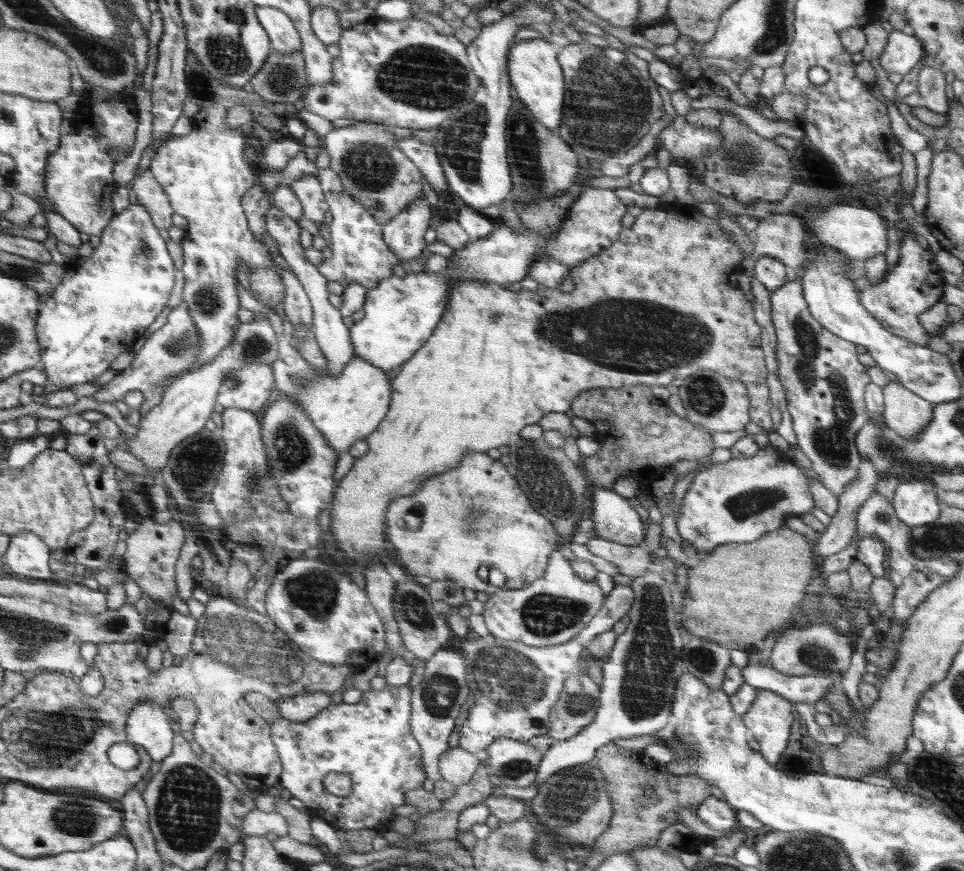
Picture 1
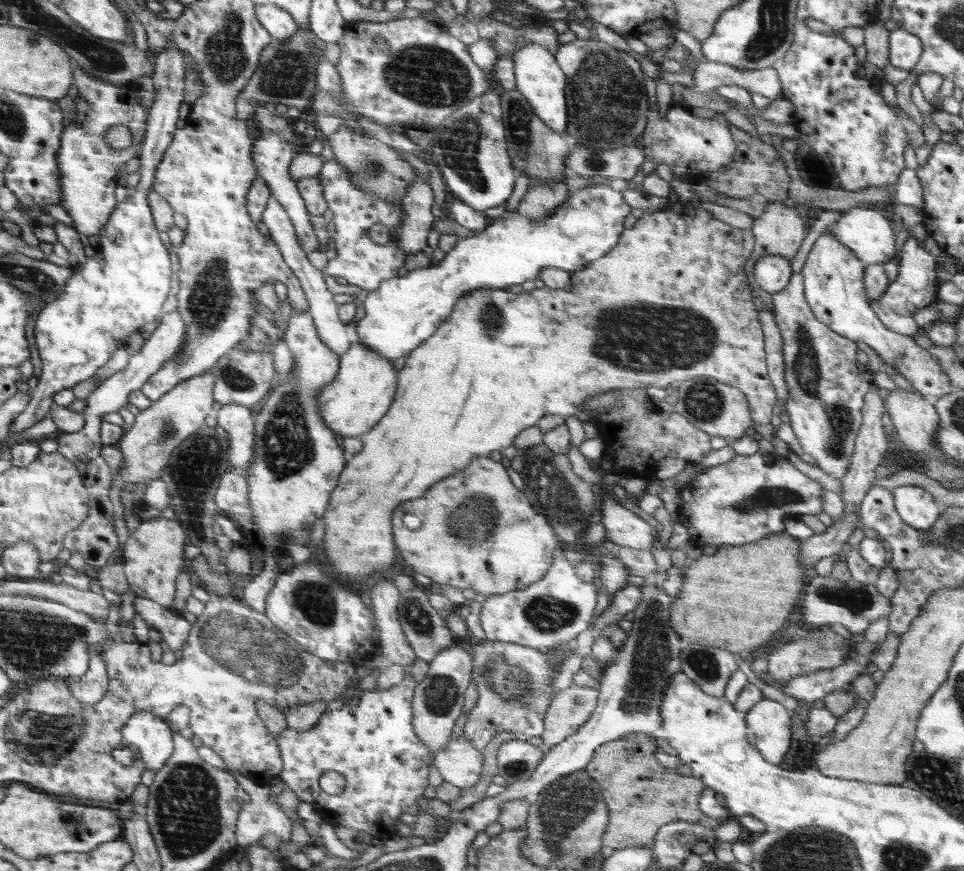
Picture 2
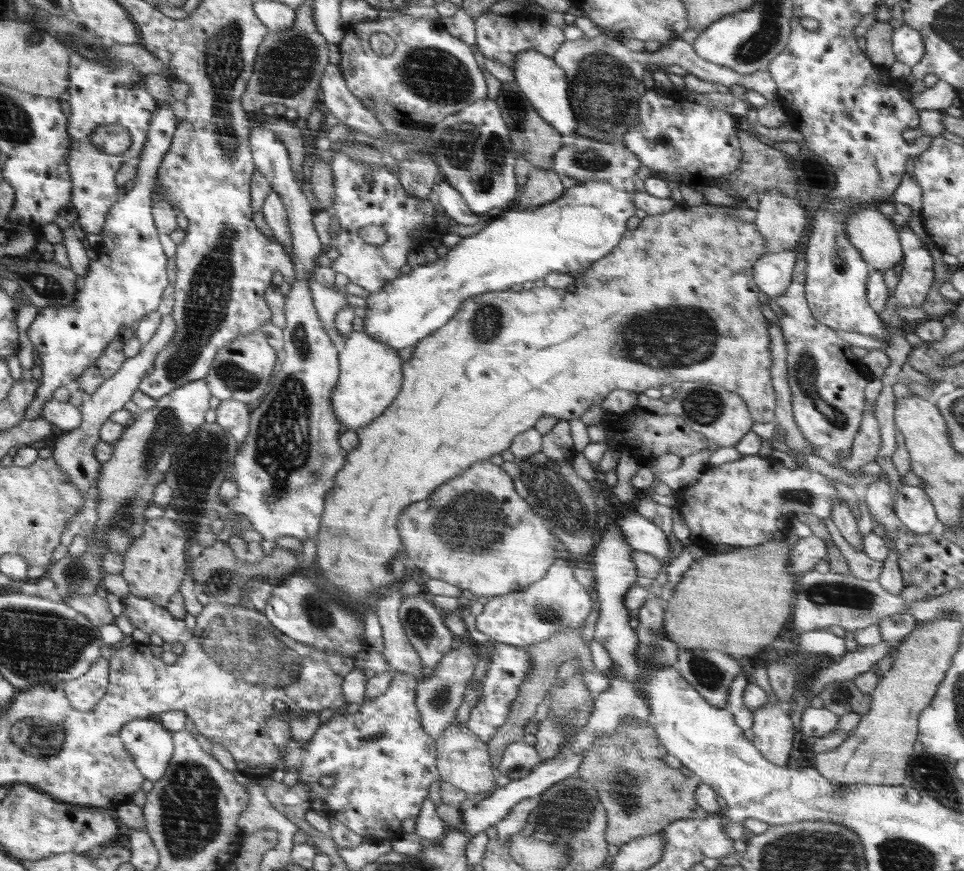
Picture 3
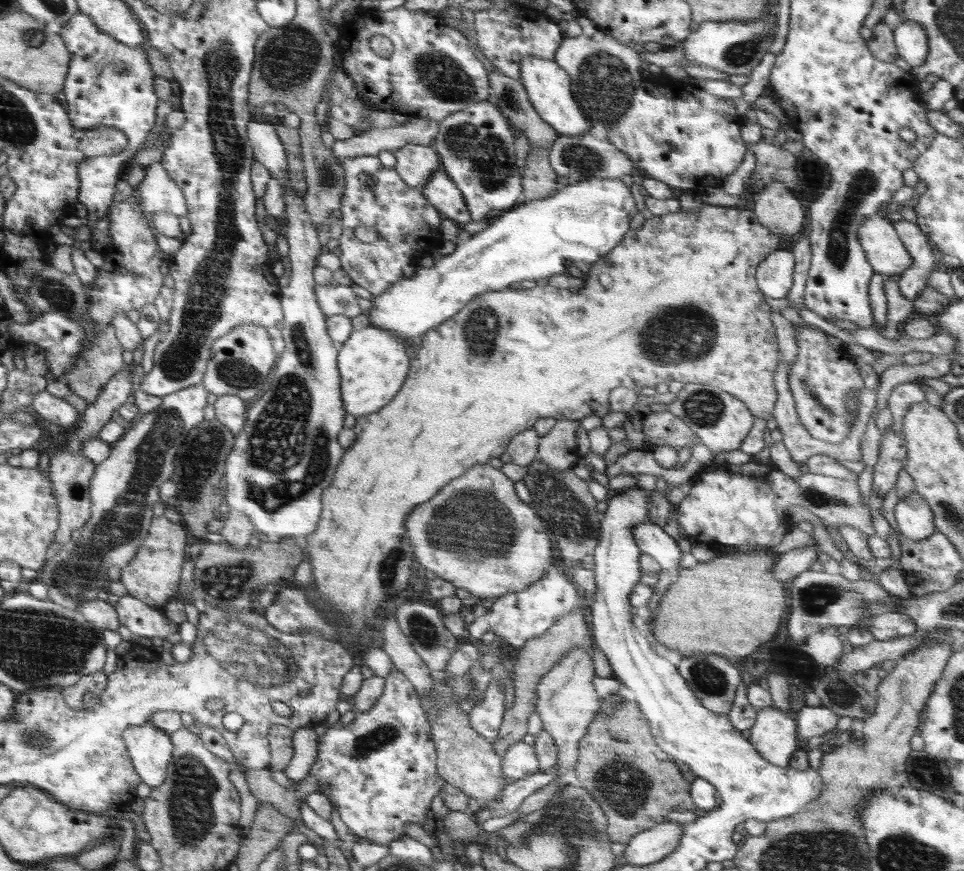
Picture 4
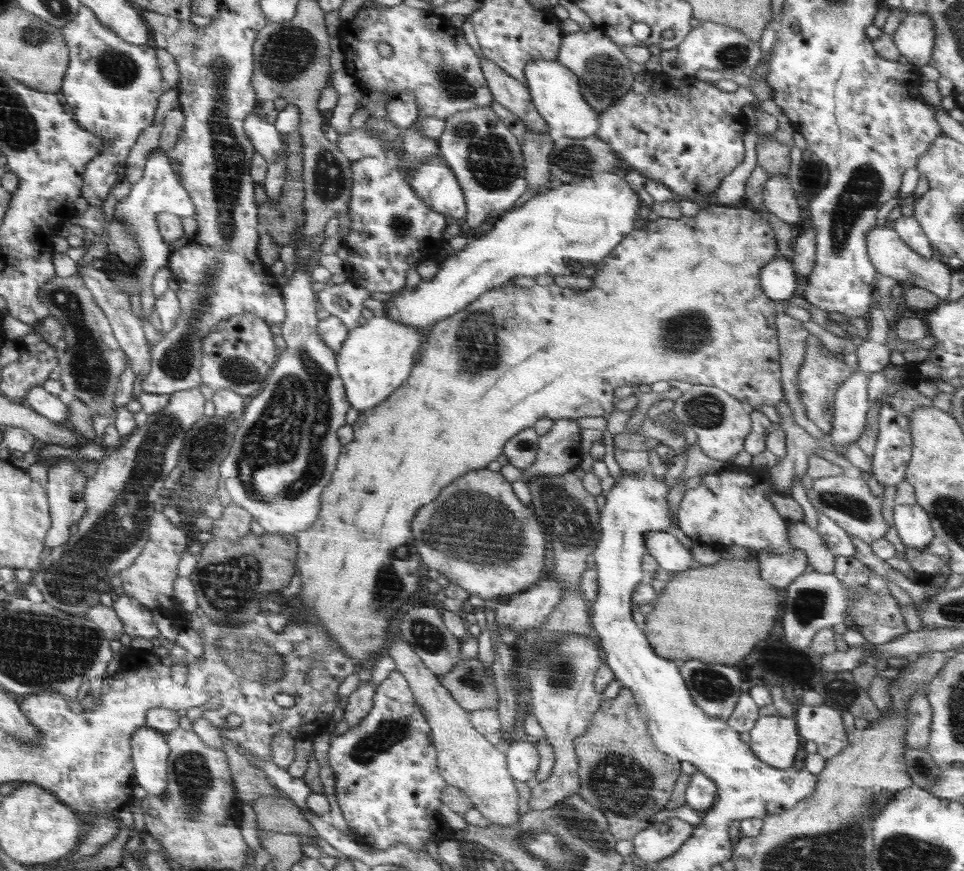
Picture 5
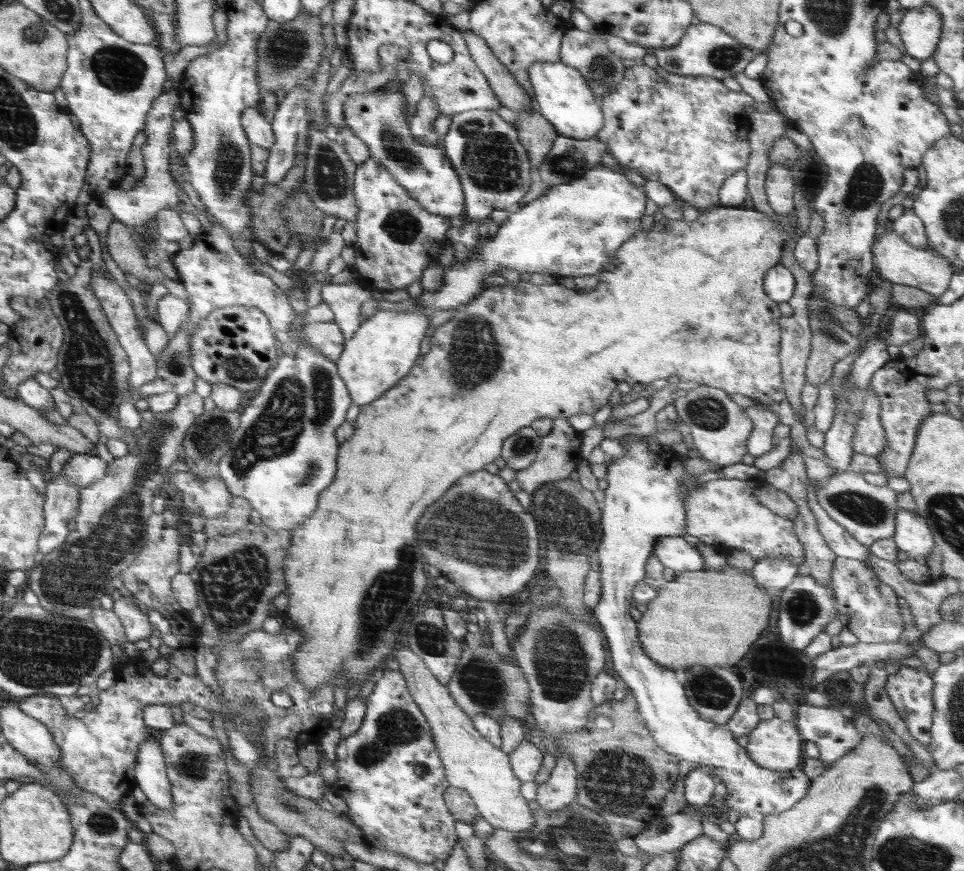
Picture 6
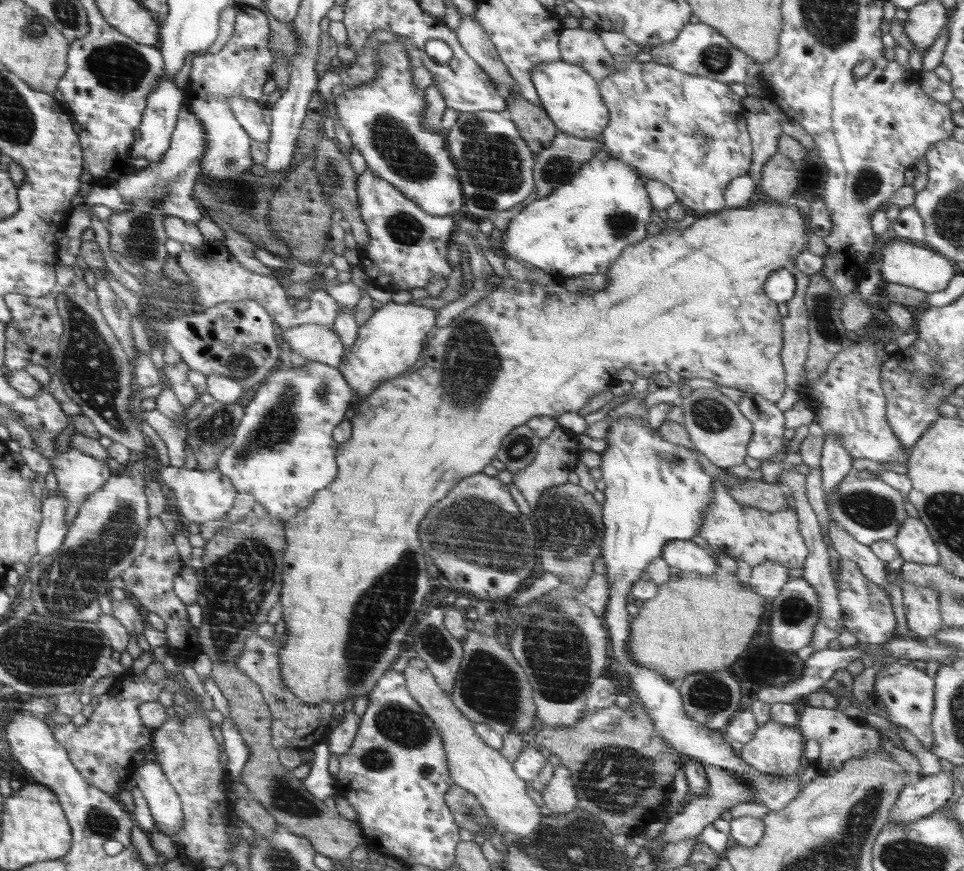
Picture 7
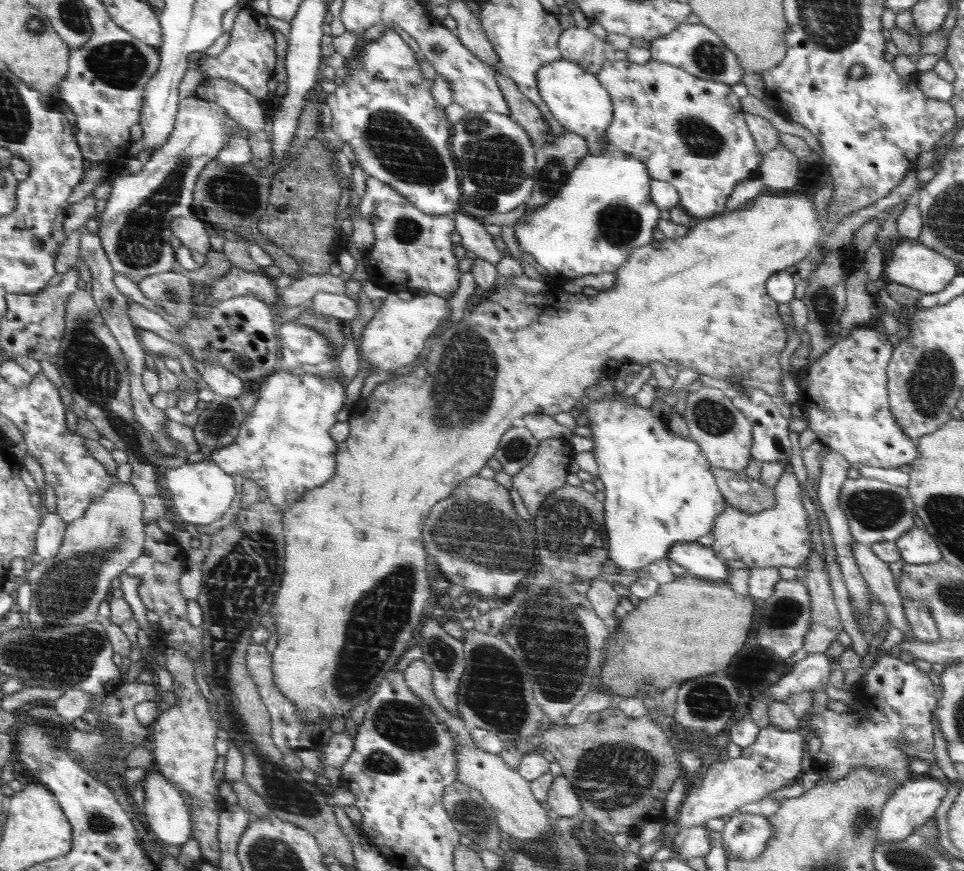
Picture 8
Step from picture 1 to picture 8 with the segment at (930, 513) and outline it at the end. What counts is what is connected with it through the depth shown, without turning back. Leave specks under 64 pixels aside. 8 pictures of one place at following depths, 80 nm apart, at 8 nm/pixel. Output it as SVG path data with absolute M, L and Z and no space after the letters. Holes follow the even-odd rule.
M916 525L913 526L913 529L902 534L895 543L904 563L930 564L942 559L936 541L926 529L920 529Z

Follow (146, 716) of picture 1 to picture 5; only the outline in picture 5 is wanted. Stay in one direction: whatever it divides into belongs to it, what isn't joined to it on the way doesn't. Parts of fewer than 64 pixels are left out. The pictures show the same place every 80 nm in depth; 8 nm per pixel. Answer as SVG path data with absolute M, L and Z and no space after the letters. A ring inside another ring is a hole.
M144 726L131 738L131 759L135 777L148 795L160 796L167 790L167 765L171 748L163 732Z

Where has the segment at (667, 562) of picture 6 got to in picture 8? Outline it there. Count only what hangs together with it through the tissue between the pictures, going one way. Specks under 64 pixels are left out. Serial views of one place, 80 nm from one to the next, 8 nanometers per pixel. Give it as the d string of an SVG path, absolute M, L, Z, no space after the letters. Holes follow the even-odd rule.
M696 541L683 542L670 550L667 558L705 581L726 581L730 577L726 561L711 549Z

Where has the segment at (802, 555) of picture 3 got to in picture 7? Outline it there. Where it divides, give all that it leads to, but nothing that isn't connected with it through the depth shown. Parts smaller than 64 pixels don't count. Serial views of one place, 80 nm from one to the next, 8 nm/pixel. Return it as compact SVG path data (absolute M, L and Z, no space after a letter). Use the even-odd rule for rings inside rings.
M772 561L753 566L749 587L768 601L781 594L782 587L789 581L788 570L783 564Z

